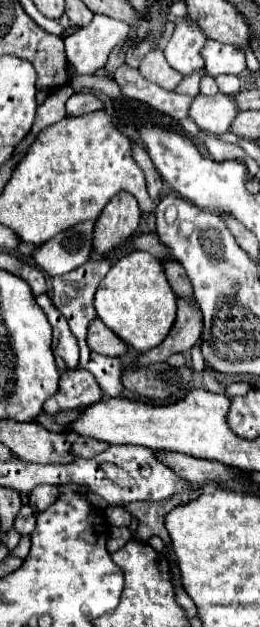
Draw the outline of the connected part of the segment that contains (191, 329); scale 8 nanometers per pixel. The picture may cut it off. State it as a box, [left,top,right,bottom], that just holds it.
[138,298,202,366]

